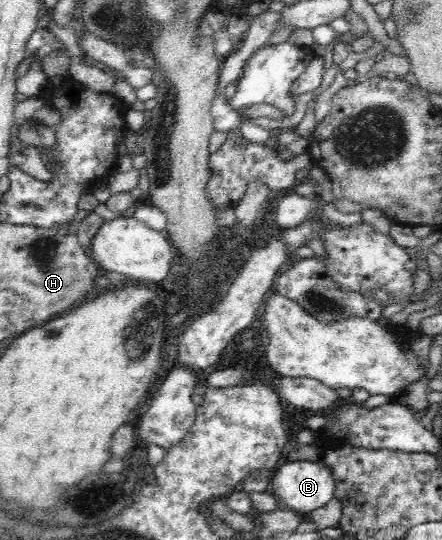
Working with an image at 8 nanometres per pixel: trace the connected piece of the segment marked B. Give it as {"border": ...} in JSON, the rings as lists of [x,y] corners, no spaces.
{"border":[[[287,461],[276,470],[269,491],[275,495],[283,508],[293,510],[297,514],[312,512],[326,506],[334,498],[335,480],[328,466],[322,462]]]}

